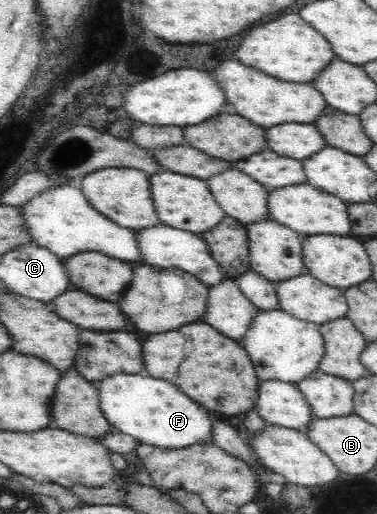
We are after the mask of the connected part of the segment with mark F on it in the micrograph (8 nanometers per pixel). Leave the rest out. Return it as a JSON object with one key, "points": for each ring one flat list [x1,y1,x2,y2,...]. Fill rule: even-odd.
{"points":[[116,372,96,382,99,408,113,431,163,449,179,449,200,442,212,442,213,419,203,407,187,399,173,383,147,373]]}

